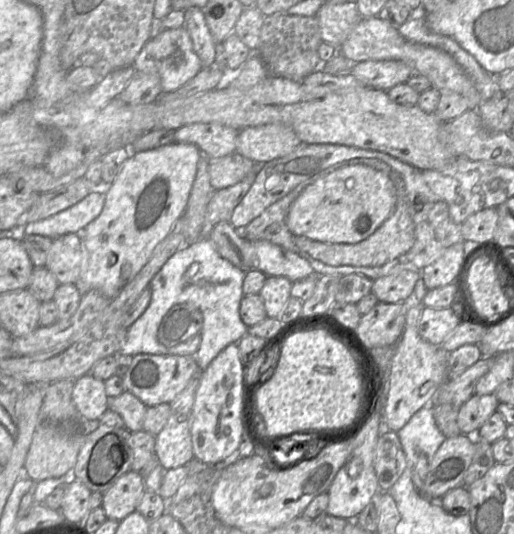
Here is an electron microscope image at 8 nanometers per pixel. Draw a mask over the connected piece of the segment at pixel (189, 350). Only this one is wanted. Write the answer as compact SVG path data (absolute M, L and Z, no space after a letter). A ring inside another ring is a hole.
M207 237L185 245L174 253L162 266L150 282L151 301L144 313L127 330L126 341L120 348L120 354L135 356L138 354L194 356L199 371L204 371L216 356L229 344L237 344L248 333L239 308L243 293L245 271L235 267L222 258ZM175 305L196 306L203 315L200 334L173 347L159 343L156 333L163 317Z

